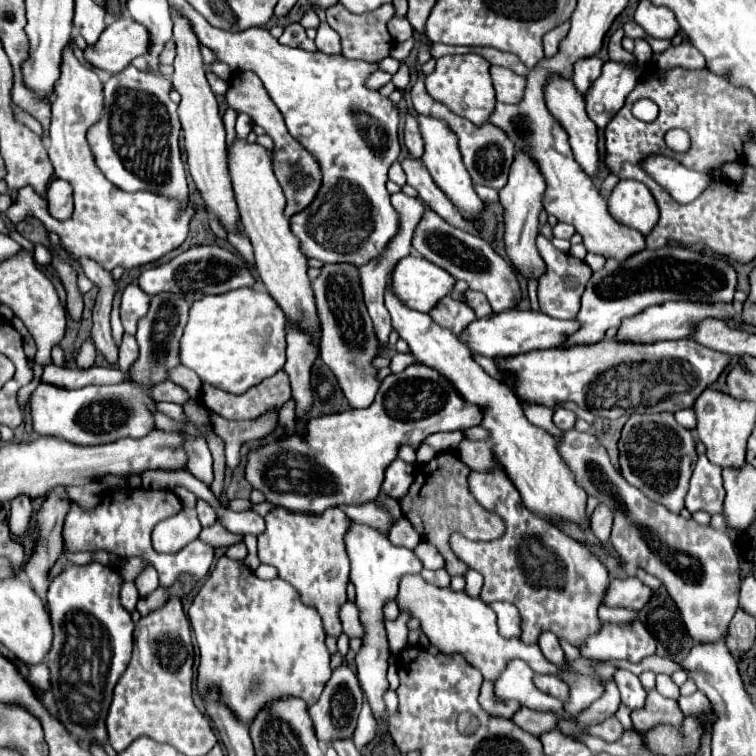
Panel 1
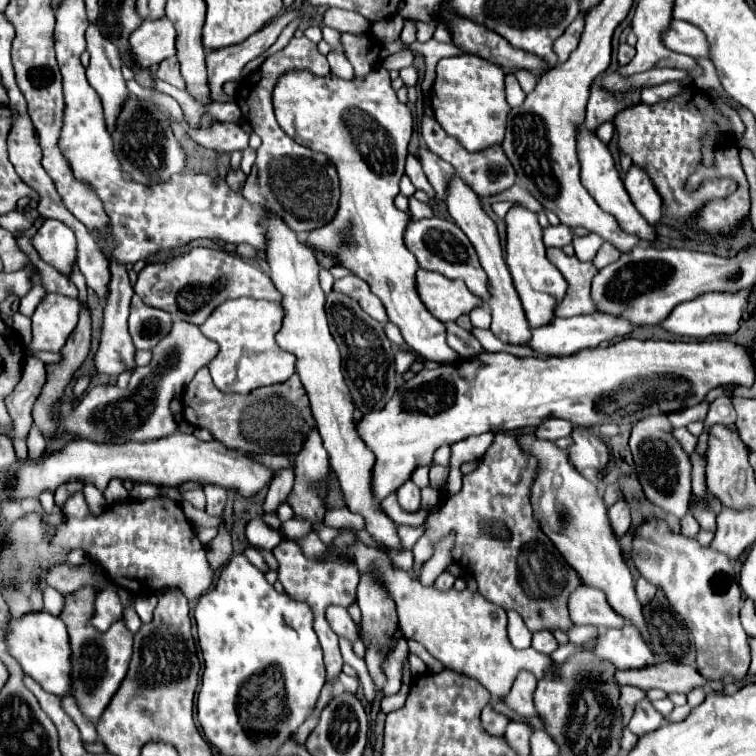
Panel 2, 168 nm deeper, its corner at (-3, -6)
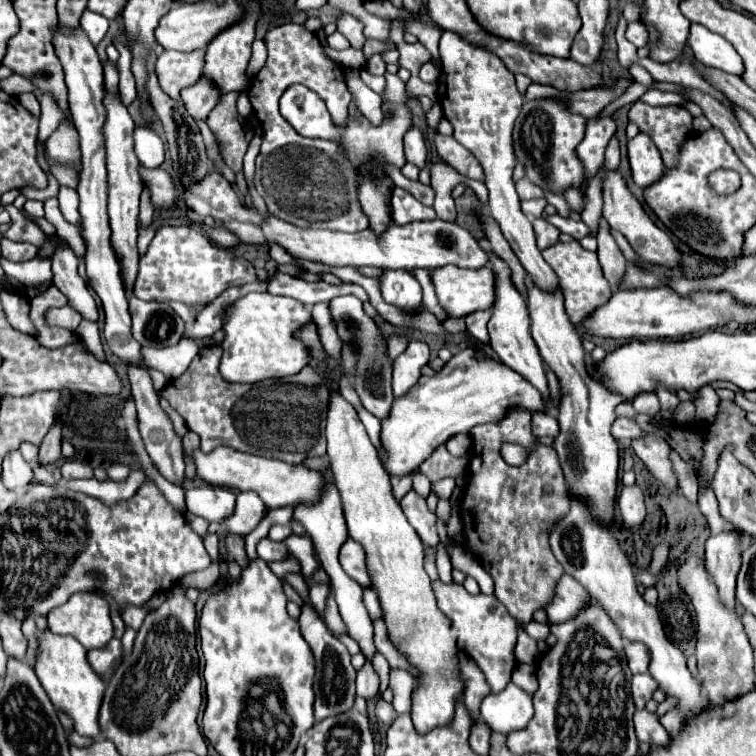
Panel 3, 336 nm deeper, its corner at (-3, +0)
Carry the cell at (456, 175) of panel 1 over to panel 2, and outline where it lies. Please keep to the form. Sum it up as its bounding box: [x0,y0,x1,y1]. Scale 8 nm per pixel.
[445,175,531,345]

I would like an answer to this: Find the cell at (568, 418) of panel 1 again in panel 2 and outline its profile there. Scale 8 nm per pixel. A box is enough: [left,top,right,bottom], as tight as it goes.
[535,419,573,441]

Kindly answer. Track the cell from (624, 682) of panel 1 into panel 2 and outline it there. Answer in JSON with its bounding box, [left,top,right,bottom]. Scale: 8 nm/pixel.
[627,699,663,737]

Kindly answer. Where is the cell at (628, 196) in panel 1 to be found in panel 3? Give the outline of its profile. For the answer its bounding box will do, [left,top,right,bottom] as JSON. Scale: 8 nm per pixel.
[627,133,665,189]

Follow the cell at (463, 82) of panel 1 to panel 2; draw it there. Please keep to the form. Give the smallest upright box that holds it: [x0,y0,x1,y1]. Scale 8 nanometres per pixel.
[429,55,511,153]

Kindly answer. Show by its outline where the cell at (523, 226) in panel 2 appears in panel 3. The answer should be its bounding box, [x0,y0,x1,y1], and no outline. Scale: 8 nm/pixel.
[525,275,623,523]

